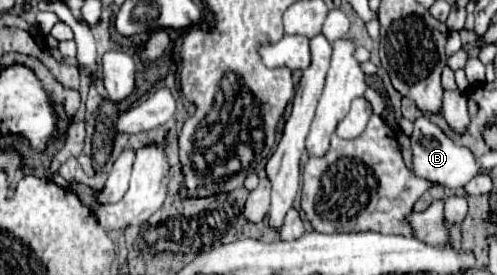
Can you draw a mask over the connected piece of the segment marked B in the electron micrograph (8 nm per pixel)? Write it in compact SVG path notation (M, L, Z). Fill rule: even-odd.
M420 116L416 122L414 122L414 132L410 136L410 142L412 142L412 154L414 154L414 174L418 178L424 178L424 180L430 180L430 182L436 182L436 184L442 184L446 188L462 188L466 186L474 176L478 176L478 164L476 164L476 158L474 154L464 148L464 146L456 146L436 124L432 124L426 116Z

